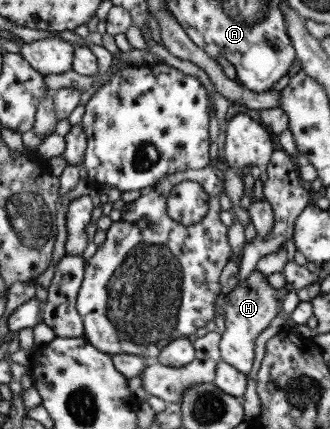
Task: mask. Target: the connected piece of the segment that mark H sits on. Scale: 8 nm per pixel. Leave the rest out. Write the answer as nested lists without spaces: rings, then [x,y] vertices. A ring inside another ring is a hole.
[[[253,271],[247,281],[238,281],[237,285],[225,294],[228,299],[224,303],[224,331],[218,341],[219,357],[235,368],[239,373],[247,374],[251,369],[255,337],[267,327],[271,319],[277,317],[278,303],[285,297],[287,289],[270,287],[261,273]]]

